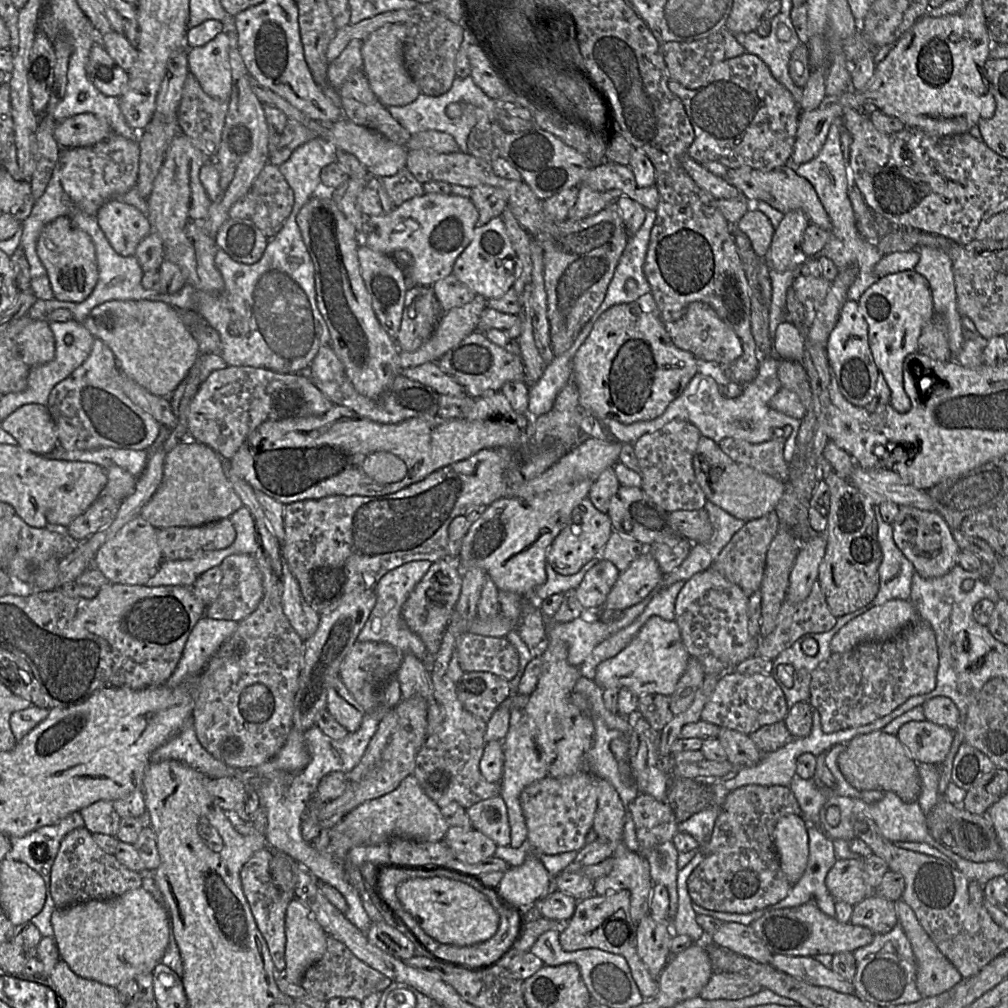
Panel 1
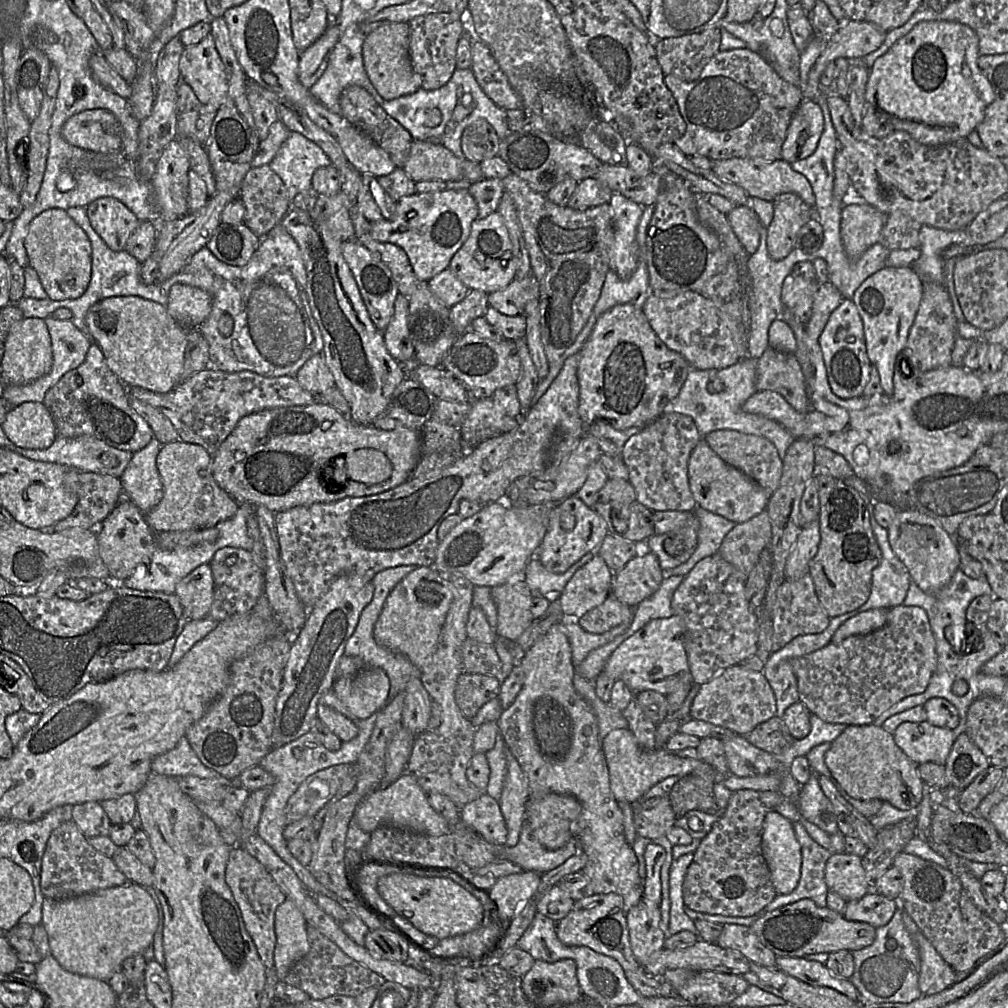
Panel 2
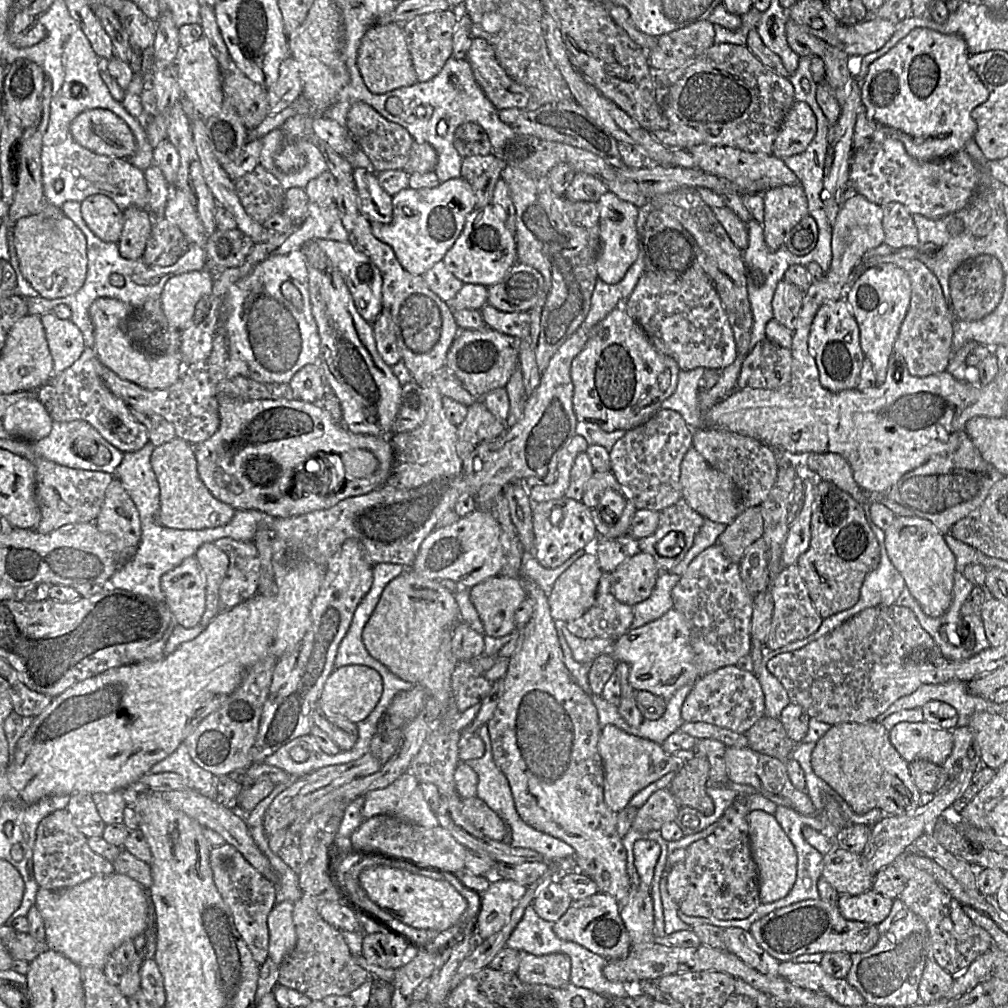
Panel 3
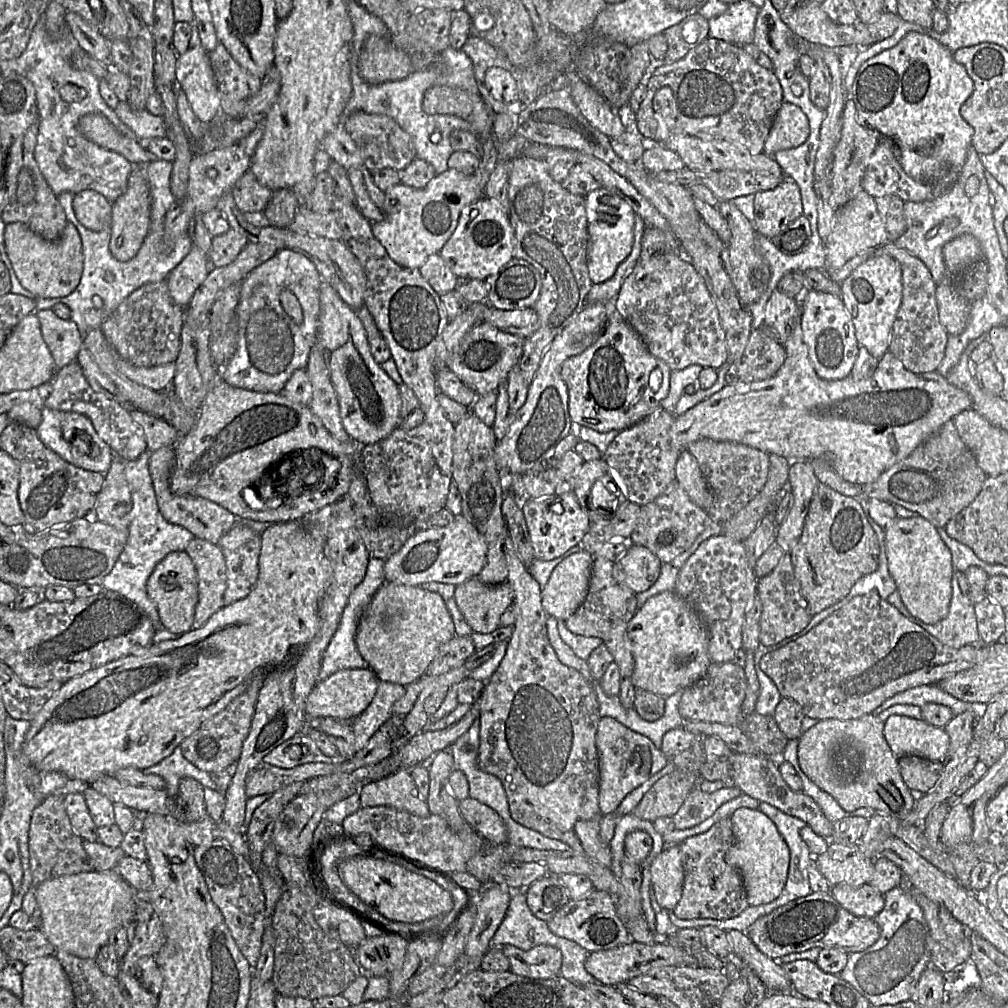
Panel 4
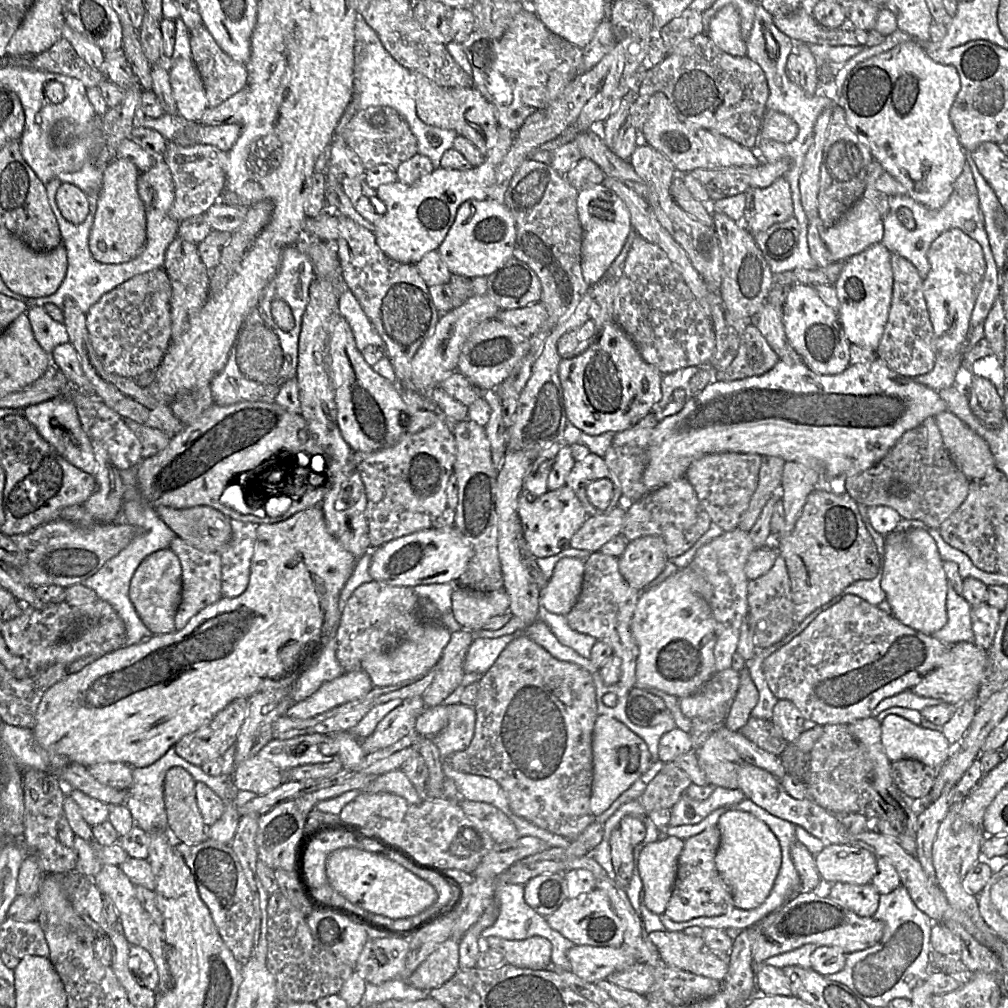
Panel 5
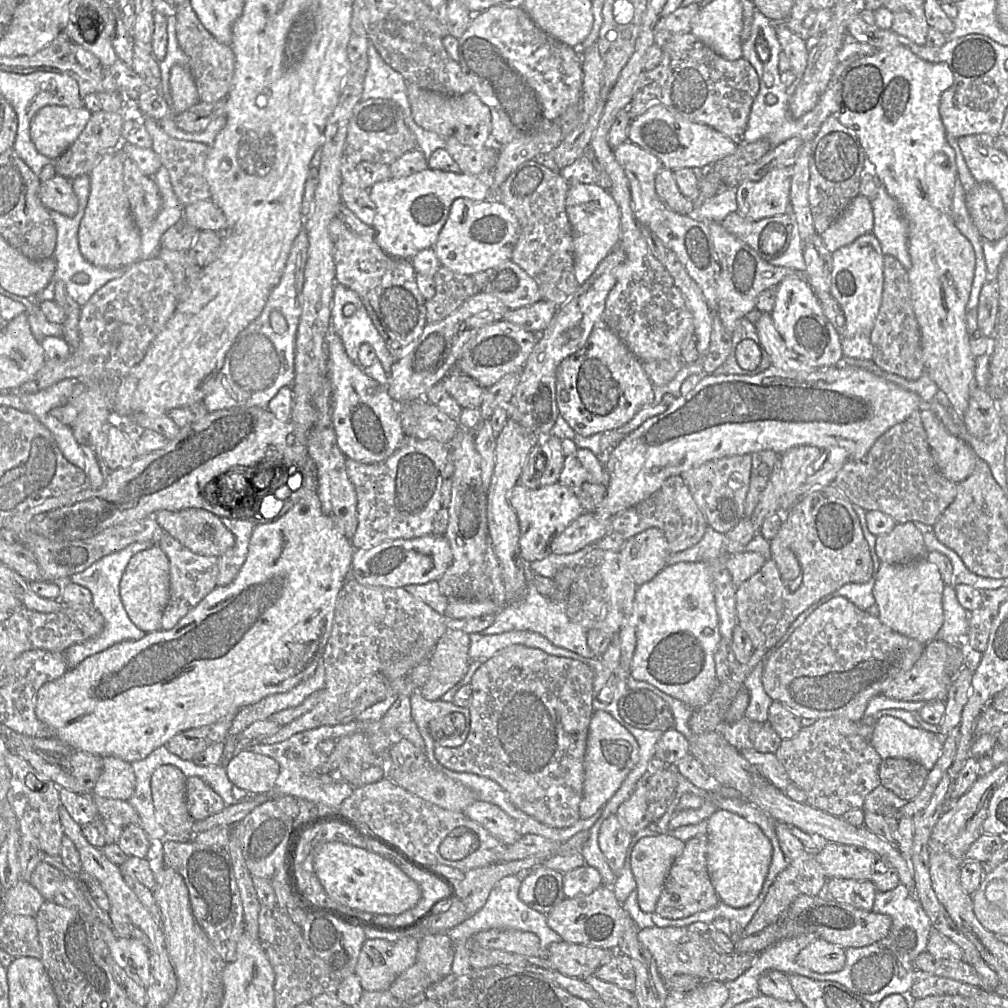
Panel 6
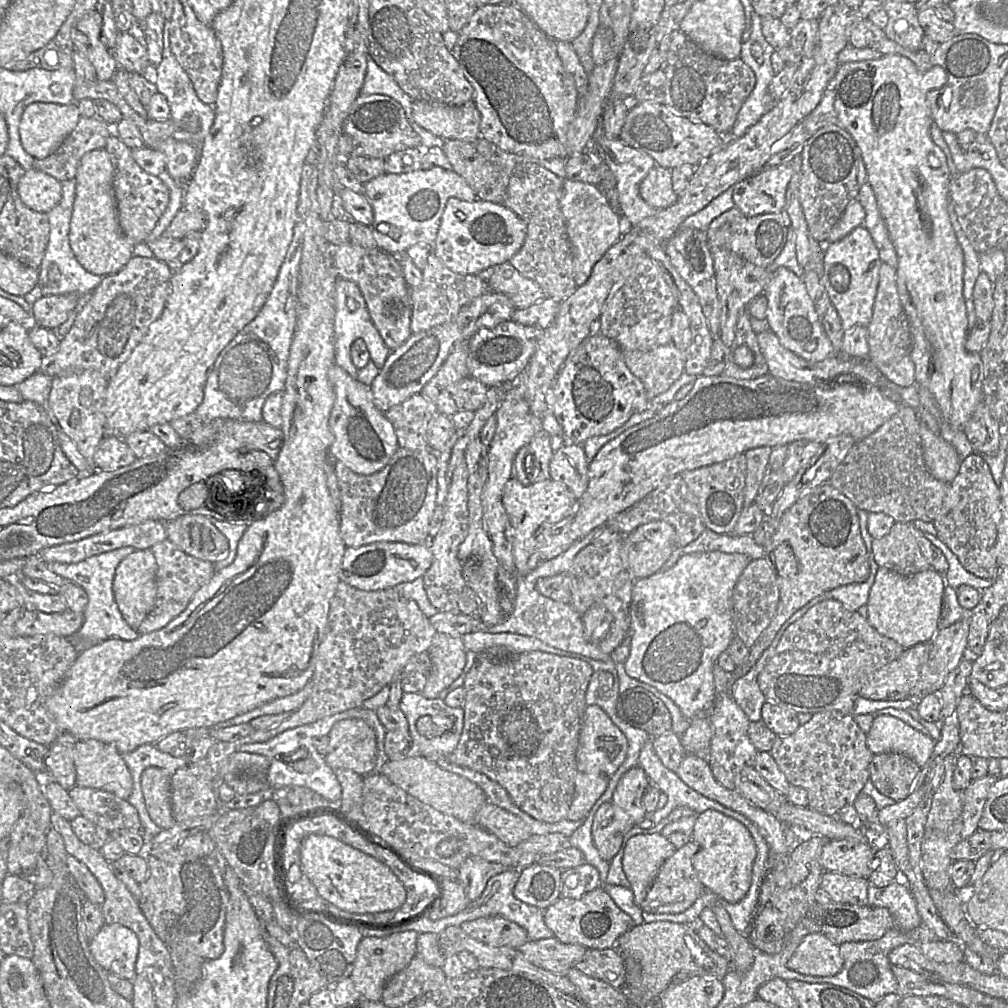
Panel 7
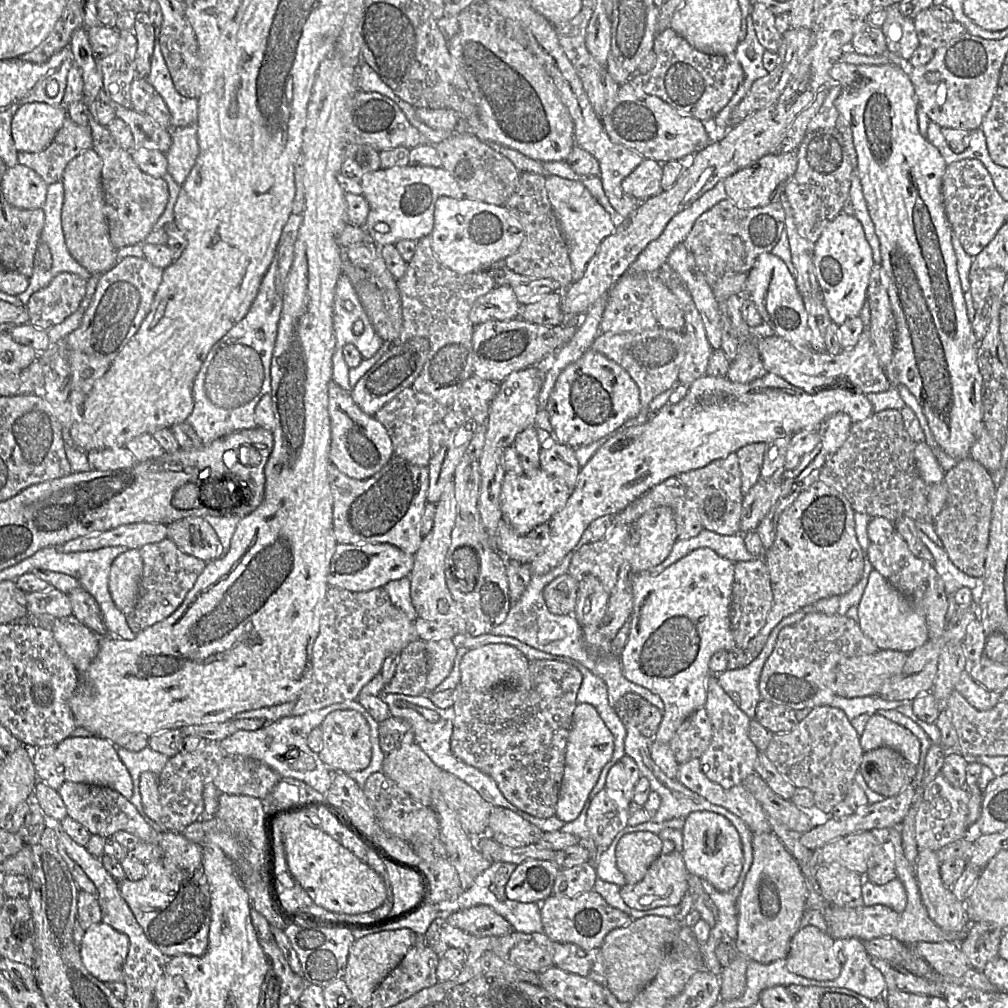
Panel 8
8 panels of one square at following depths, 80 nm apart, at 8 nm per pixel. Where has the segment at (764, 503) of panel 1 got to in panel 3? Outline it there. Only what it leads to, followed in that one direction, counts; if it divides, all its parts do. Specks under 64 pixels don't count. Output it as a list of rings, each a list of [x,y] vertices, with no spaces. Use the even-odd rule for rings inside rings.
[[[691,447],[685,454],[680,467],[680,484],[683,498],[689,506],[704,518],[725,525],[731,524],[746,508],[733,480],[721,471],[711,467],[695,448]]]

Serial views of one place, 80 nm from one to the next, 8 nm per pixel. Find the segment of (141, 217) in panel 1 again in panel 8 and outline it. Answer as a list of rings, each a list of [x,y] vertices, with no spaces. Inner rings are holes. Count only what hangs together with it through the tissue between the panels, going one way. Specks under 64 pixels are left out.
[[[16,164],[8,167],[1,181],[6,201],[20,209],[42,208],[48,184],[32,169]]]

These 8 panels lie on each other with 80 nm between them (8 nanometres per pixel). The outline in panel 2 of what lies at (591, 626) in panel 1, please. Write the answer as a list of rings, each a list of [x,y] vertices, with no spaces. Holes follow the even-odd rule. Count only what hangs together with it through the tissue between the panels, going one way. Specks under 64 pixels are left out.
[[[564,617],[560,623],[562,623],[562,631],[567,636],[571,645],[573,664],[577,667],[590,652],[611,642],[617,636],[624,633],[632,623],[632,620],[626,621],[602,634],[593,634],[585,631],[578,624],[577,620],[567,620]]]

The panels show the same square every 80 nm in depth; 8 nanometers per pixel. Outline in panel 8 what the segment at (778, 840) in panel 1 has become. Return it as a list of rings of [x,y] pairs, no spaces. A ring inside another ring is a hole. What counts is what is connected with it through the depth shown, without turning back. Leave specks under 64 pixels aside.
[[[695,811],[684,819],[681,854],[689,874],[727,892],[737,883],[743,868],[741,839],[735,826],[724,816],[710,811]]]

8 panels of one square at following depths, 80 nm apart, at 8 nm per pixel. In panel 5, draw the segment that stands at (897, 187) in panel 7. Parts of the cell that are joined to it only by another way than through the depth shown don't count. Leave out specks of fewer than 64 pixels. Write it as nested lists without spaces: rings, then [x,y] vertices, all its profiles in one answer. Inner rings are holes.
[[[912,39],[859,63],[836,92],[836,103],[844,109],[847,124],[867,145],[873,159],[902,184],[905,194],[928,208],[938,209],[947,202],[966,160],[967,151],[949,117],[960,88],[956,68],[935,62]],[[958,228],[939,235],[930,245],[927,258],[930,271],[923,279],[930,321],[937,352],[965,352],[970,331],[970,317],[985,272],[985,261],[978,242]]]

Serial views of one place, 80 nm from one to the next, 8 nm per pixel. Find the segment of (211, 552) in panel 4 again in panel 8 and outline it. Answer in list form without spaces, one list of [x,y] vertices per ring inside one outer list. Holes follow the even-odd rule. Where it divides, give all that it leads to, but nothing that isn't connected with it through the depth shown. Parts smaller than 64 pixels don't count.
[[[169,538],[147,544],[139,551],[143,571],[138,599],[132,612],[126,615],[128,626],[136,634],[170,616],[182,604],[207,564],[202,559],[184,553]]]

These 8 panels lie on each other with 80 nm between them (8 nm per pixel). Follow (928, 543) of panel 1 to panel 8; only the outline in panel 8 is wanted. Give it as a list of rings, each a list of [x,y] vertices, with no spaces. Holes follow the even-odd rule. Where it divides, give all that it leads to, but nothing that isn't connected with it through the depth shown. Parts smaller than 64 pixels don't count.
[[[872,570],[862,598],[857,606],[858,624],[862,632],[880,650],[910,653],[923,646],[929,639],[925,616],[915,610],[912,603],[893,588],[876,570]]]

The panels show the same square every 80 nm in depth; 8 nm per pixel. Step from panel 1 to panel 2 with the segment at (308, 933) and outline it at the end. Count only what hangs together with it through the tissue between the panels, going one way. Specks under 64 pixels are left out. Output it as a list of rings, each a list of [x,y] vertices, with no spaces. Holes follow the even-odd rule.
[[[290,898],[277,908],[274,968],[279,980],[283,981],[292,965],[309,952],[307,925],[304,915]]]

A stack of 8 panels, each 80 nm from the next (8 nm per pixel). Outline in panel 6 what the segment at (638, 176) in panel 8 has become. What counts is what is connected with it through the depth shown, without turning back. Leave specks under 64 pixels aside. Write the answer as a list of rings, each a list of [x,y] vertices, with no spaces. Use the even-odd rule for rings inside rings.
[[[662,168],[657,173],[655,191],[669,209],[680,214],[695,215],[697,207],[694,201],[686,198],[679,190],[673,170]]]

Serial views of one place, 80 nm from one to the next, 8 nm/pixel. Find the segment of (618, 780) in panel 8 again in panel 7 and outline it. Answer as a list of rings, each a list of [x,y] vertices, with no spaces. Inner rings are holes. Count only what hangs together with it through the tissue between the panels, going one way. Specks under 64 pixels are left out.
[[[640,766],[632,767],[622,775],[613,792],[611,801],[630,817],[634,825],[647,816],[642,797],[649,782]]]

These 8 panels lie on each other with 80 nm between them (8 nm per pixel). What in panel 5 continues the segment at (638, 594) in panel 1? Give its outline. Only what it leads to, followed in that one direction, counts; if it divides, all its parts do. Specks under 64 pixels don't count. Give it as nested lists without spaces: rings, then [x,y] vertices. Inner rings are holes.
[[[643,536],[627,543],[618,558],[618,566],[624,579],[643,591],[664,570],[668,561],[666,544],[662,538]]]

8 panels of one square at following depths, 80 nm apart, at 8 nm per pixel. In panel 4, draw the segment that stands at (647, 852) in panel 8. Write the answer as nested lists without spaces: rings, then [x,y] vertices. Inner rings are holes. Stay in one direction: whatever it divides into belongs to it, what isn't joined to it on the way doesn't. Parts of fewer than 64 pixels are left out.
[[[680,845],[663,849],[651,862],[649,870],[657,903],[672,911],[681,899],[684,885]]]

